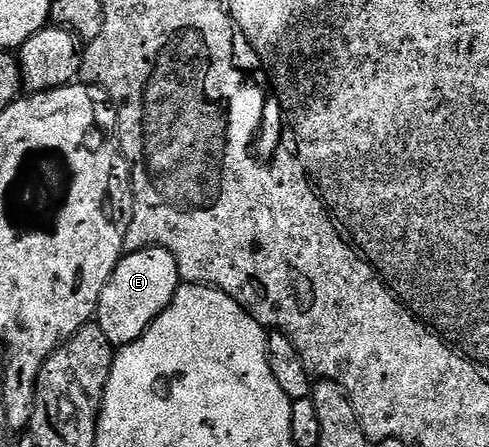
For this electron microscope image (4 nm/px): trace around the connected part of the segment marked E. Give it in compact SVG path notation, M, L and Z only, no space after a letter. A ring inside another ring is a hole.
M141 248L135 252L126 252L119 260L112 278L108 278L108 286L104 286L104 294L100 294L96 322L104 334L108 334L108 342L115 346L136 342L150 329L150 323L170 305L172 298L178 293L180 281L176 258L166 248Z

